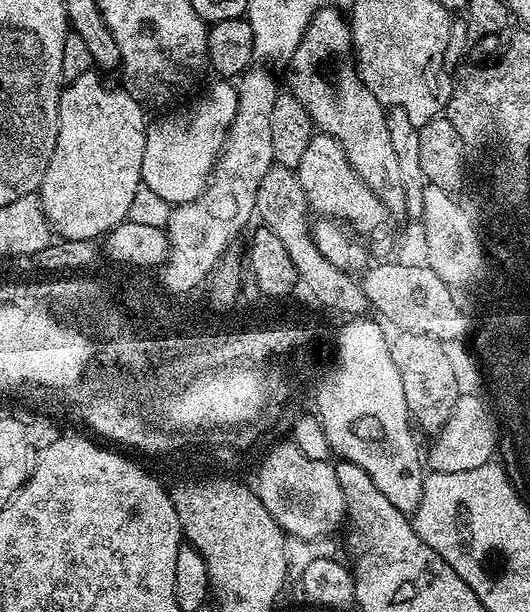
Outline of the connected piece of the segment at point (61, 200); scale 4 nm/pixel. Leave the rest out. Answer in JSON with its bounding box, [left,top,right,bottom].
[39,71,147,241]

